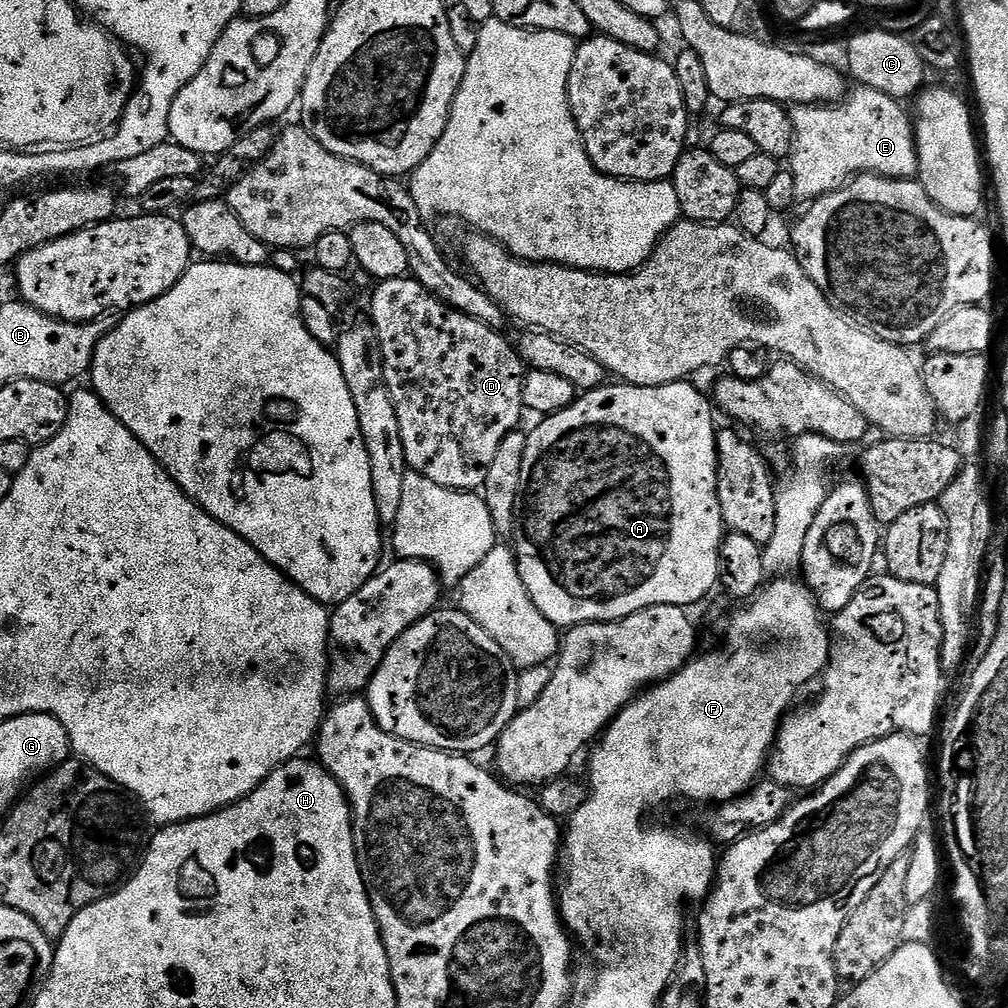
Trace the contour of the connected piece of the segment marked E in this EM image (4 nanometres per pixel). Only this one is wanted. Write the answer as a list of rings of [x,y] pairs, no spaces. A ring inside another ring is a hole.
[[[860,86],[855,90],[857,92],[849,91],[843,100],[834,104],[805,104],[791,109],[794,140],[790,170],[794,174],[794,190],[801,201],[811,202],[837,192],[849,180],[865,174],[888,176],[891,180],[910,180],[920,171],[914,120],[908,117],[905,105],[873,88]]]

